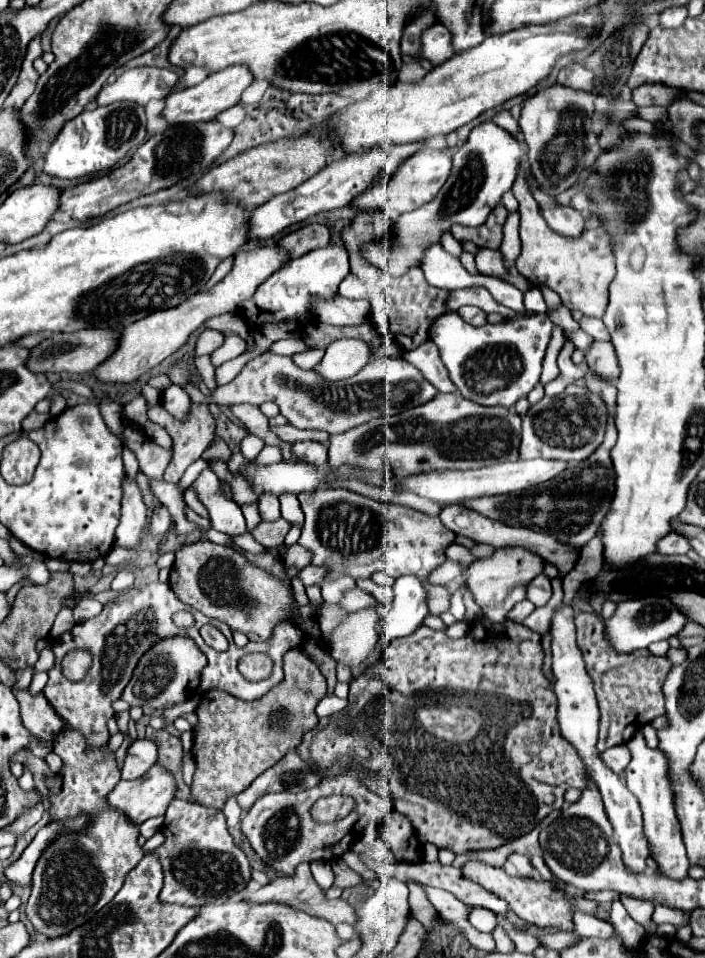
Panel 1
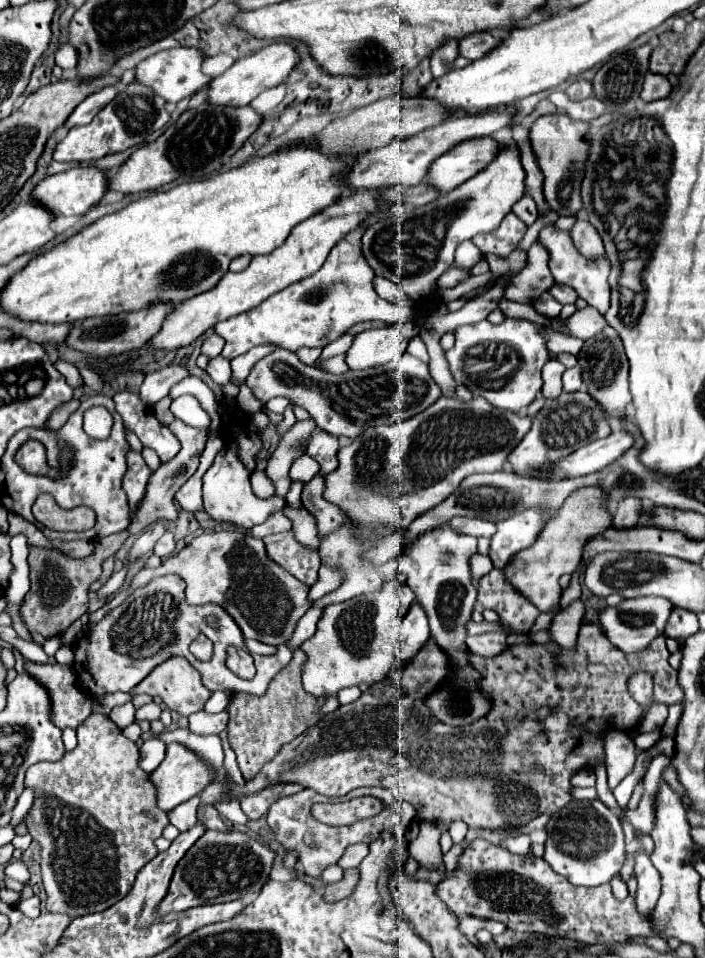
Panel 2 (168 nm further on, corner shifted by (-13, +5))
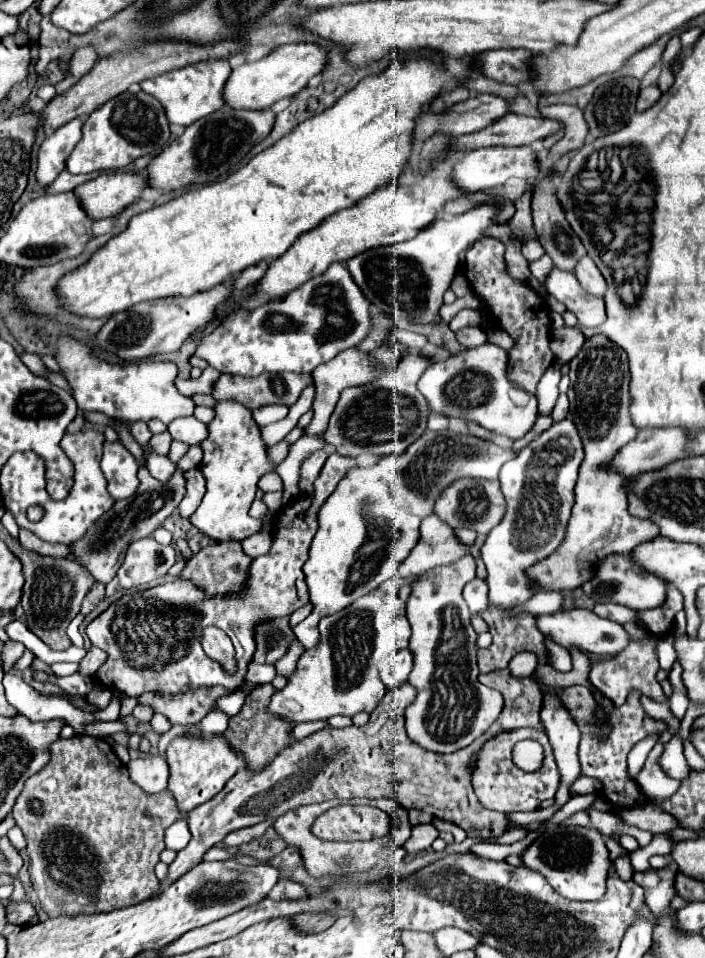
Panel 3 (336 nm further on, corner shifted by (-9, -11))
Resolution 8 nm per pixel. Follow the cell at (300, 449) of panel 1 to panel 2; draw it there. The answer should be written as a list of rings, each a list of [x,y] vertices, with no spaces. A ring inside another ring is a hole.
[[[312,432],[308,456],[312,456],[320,464],[320,476],[328,476],[338,468],[338,440],[328,432]]]

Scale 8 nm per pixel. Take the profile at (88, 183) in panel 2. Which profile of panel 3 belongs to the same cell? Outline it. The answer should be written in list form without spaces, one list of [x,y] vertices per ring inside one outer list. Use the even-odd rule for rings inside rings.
[[[112,172],[84,182],[72,192],[90,220],[102,220],[122,212],[142,194],[142,190],[146,190],[146,182],[142,176]]]

